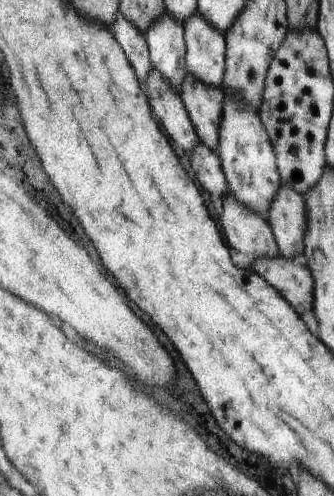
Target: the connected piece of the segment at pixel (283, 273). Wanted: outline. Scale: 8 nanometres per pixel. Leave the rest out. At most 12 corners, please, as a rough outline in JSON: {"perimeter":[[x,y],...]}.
{"perimeter":[[302,255],[258,258],[250,268],[298,315],[313,309],[313,277]]}

